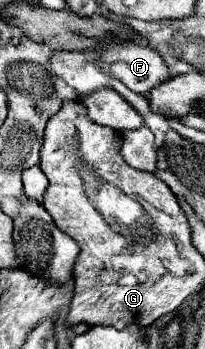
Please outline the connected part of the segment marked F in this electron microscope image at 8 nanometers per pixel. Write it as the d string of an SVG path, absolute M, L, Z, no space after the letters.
M125 41L105 45L103 51L97 51L97 57L107 73L119 77L129 89L143 95L171 79L171 71L163 57L139 43Z

